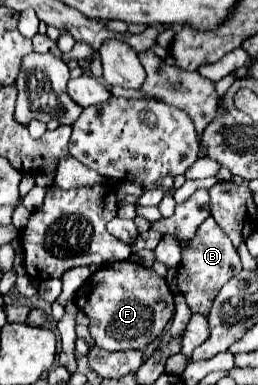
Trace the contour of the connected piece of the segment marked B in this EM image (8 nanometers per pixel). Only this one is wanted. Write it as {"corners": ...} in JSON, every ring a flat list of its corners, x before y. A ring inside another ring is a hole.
{"corners":[[210,216,210,218,206,218,204,224,200,224,196,238,188,246,182,248,182,262,180,262,180,270,178,270,178,286,180,286,182,294,186,296,190,310,208,318,208,310,212,308,216,294,240,270,242,270,242,262,240,262,240,256,236,254,236,248,232,246,232,242,224,234,224,230,220,230,220,226,216,226,214,218]]}

